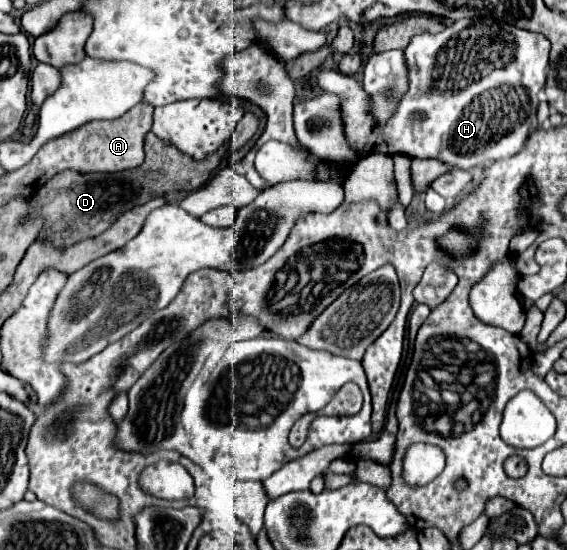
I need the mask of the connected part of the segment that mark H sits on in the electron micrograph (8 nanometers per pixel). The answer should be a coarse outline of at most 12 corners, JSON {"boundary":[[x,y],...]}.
{"boundary":[[483,18],[413,36],[387,122],[323,68],[343,136],[471,170],[537,128],[551,42]]}

